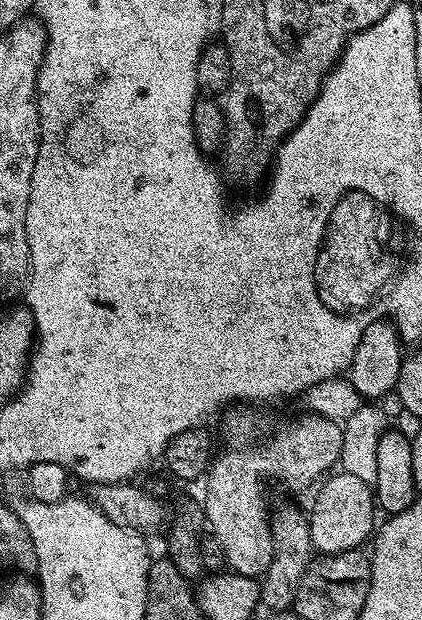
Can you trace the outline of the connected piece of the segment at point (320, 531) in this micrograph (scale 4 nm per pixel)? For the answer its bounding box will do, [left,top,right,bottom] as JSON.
[308,470,377,554]

